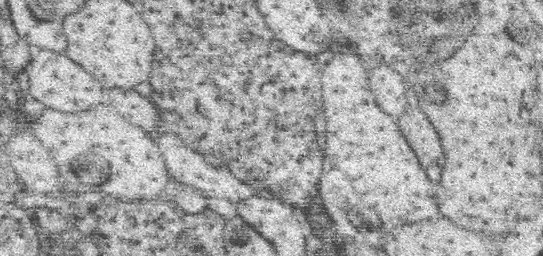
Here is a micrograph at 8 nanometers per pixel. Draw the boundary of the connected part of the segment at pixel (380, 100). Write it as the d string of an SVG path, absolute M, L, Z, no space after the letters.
M385 63L367 67L366 78L375 105L389 115L401 115L407 109L404 81Z

